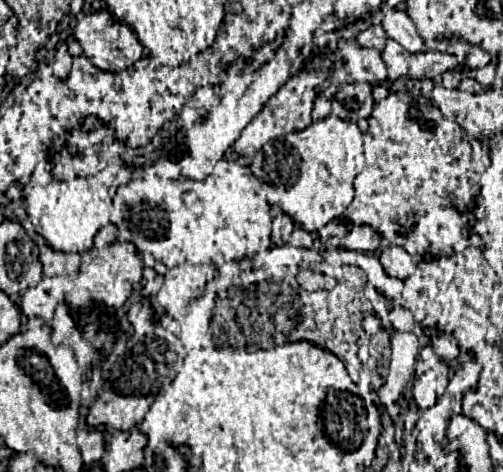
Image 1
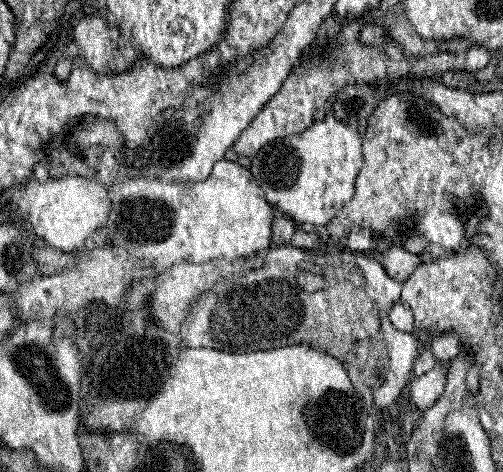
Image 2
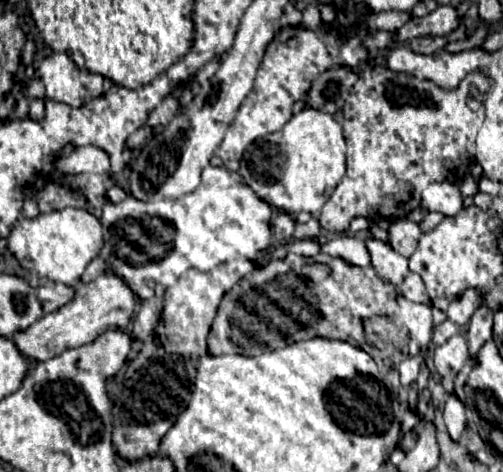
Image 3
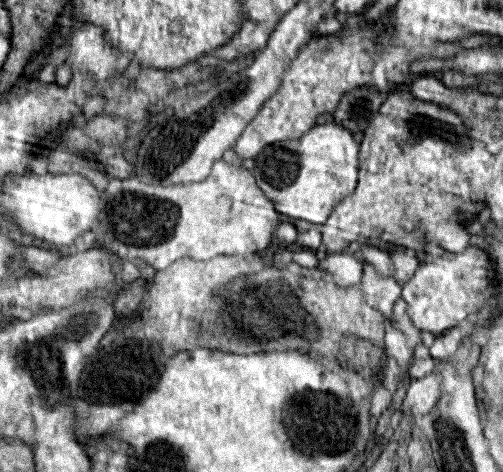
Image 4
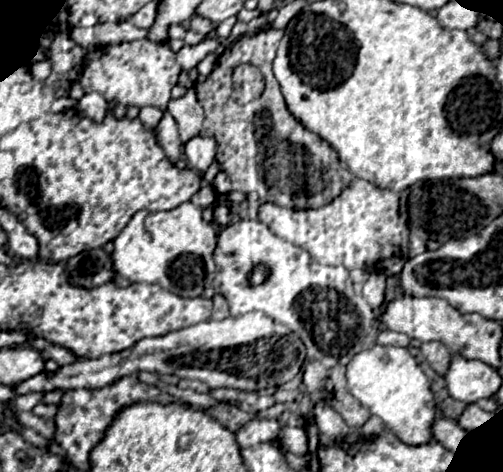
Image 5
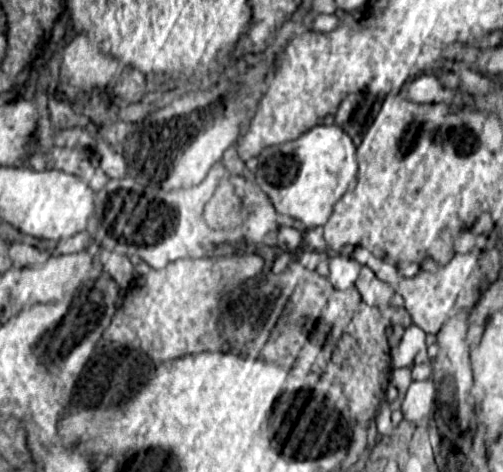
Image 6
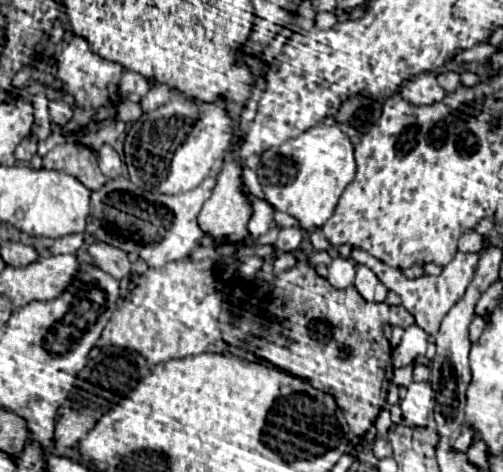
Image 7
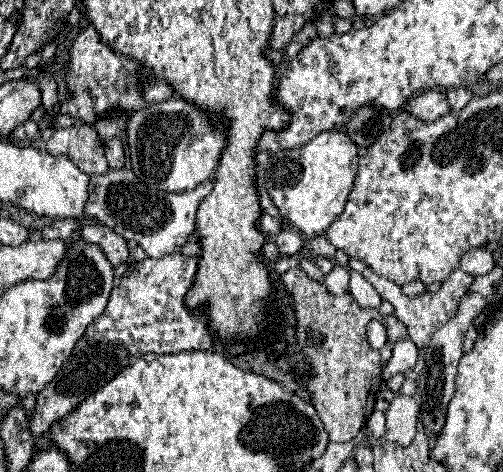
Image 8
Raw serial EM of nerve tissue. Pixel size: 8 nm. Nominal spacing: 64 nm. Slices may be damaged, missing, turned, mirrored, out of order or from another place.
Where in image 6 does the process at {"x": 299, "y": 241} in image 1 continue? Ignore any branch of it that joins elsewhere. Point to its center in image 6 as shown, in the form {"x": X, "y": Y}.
{"x": 315, "y": 237}

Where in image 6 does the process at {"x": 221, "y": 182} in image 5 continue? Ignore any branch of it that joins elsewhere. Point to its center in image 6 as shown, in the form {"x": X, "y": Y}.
{"x": 312, "y": 259}

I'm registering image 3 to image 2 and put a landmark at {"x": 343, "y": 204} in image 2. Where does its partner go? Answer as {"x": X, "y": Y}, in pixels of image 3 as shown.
{"x": 336, "y": 188}

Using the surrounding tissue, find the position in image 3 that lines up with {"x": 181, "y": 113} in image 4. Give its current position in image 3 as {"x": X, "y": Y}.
{"x": 160, "y": 128}

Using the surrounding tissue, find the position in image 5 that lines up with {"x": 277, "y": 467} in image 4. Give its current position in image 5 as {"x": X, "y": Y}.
{"x": 375, "y": 39}

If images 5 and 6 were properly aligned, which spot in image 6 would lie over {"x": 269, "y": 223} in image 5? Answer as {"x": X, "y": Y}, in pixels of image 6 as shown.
{"x": 246, "y": 257}

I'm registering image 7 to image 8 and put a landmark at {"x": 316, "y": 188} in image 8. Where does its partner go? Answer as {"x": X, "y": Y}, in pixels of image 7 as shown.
{"x": 312, "y": 183}

